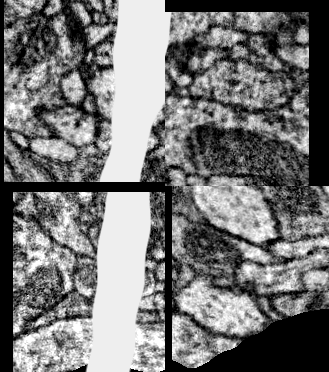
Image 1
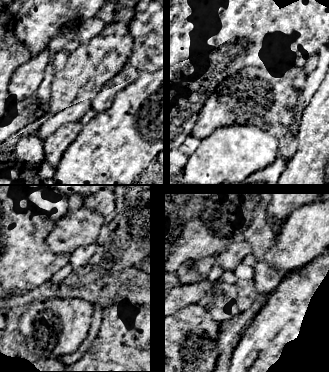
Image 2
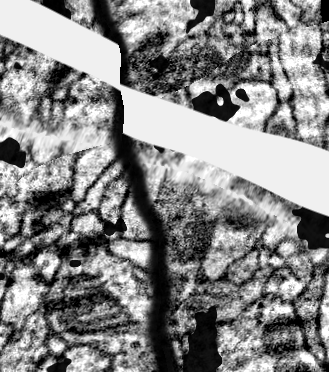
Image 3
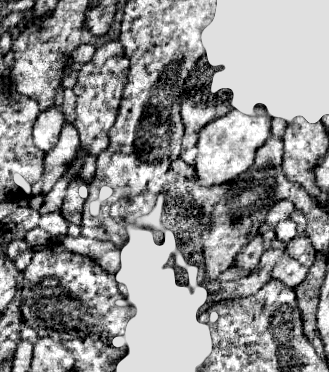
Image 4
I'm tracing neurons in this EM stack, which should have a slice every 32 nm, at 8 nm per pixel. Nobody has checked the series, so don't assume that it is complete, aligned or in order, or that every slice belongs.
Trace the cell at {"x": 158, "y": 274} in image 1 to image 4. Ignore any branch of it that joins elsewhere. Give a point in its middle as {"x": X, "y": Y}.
{"x": 281, "y": 212}

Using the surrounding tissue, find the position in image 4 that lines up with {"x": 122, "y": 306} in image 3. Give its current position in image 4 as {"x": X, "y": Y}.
{"x": 82, "y": 305}

